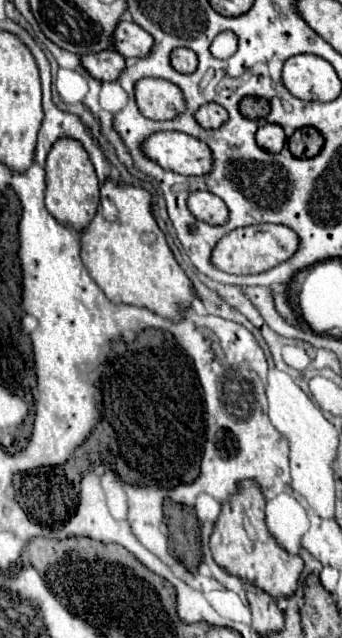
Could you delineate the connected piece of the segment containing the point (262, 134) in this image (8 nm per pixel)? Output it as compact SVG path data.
M262 124L258 130L256 130L256 144L266 150L266 152L280 152L286 144L286 136L284 136L284 130L278 126L278 124Z

